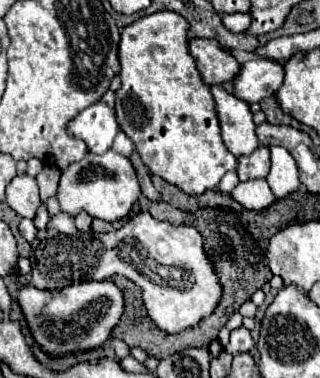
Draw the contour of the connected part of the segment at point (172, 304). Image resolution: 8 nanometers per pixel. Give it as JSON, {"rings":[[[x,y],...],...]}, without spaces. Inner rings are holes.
{"rings":[[[58,212],[56,216],[50,218],[48,226],[40,230],[36,240],[32,242],[30,262],[32,262],[30,282],[42,290],[60,290],[64,286],[86,282],[86,280],[108,280],[116,274],[132,280],[134,284],[142,288],[142,300],[152,322],[168,334],[178,334],[182,330],[194,328],[200,320],[204,320],[206,316],[214,312],[214,308],[220,304],[220,298],[222,298],[220,276],[212,260],[204,252],[200,232],[194,226],[172,226],[170,222],[154,220],[148,212],[136,214],[122,228],[106,232],[106,234],[96,234],[94,230],[80,232],[74,226],[74,218],[70,214]]]}

